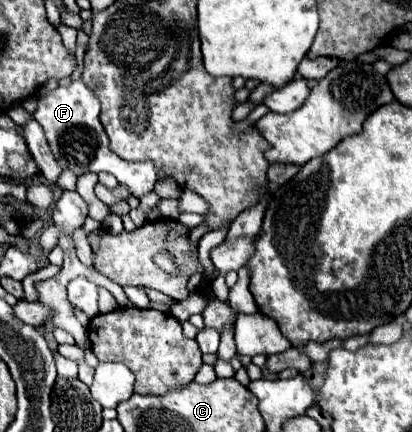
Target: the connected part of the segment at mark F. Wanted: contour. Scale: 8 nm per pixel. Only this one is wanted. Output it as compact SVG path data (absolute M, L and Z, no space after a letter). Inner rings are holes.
M74 80L68 86L58 86L50 94L40 96L32 118L44 128L50 150L64 170L70 170L76 176L82 176L86 172L108 172L116 176L122 186L130 188L136 198L142 198L144 194L152 192L156 184L156 170L152 162L126 162L118 158L110 150L110 140L106 136L106 130L102 128L98 114L98 96L94 96L94 92L84 84L84 80Z

